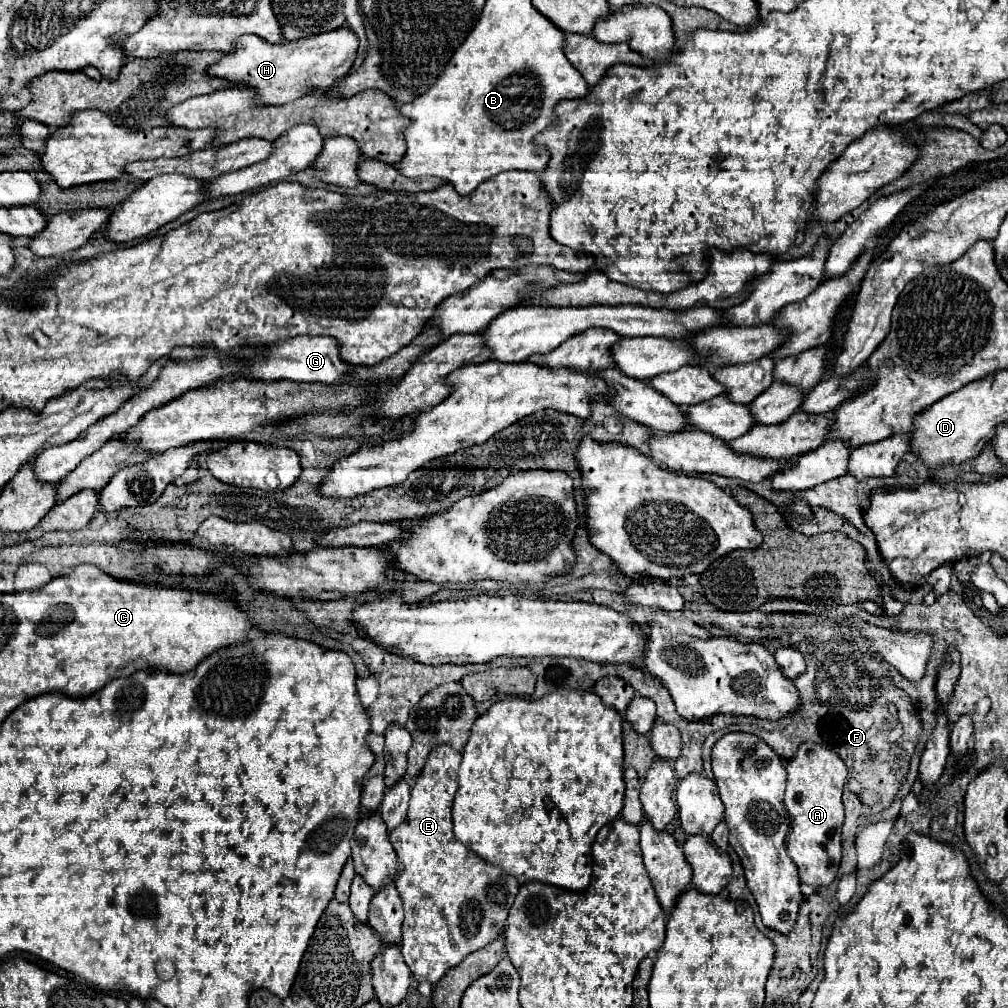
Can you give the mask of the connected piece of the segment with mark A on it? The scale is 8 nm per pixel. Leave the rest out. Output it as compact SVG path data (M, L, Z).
M807 741L797 753L785 761L787 791L785 807L791 817L791 829L785 839L787 855L799 869L799 879L805 885L821 887L835 881L841 861L841 827L843 827L843 785L847 779L845 761L831 749Z

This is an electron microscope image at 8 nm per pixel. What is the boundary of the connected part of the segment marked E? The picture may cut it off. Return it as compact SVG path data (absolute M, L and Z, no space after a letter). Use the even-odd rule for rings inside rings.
M451 745L435 747L411 787L405 821L389 833L389 841L403 867L395 883L405 907L401 953L413 977L431 985L469 953L483 949L505 931L509 909L519 891L513 875L483 861L453 835L451 805L457 791L459 763L461 751Z

